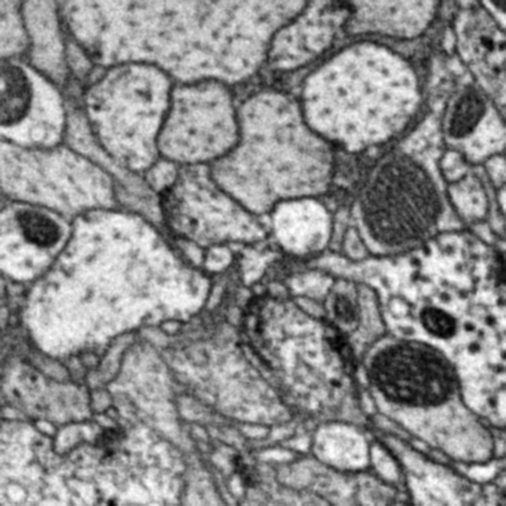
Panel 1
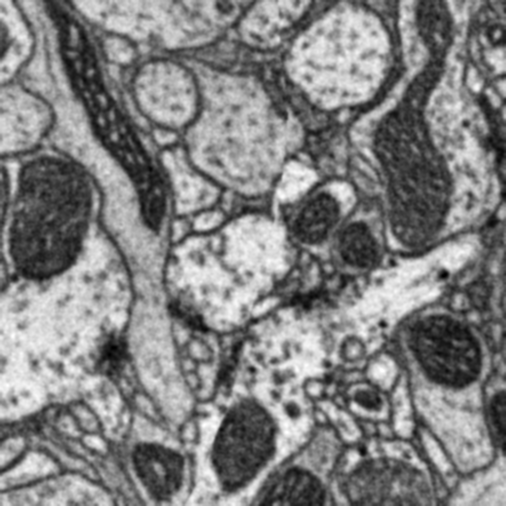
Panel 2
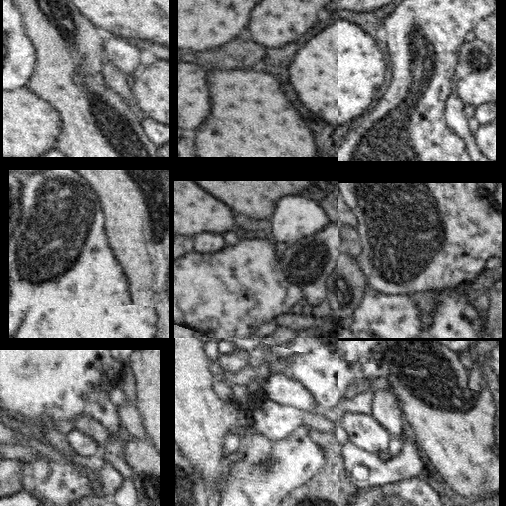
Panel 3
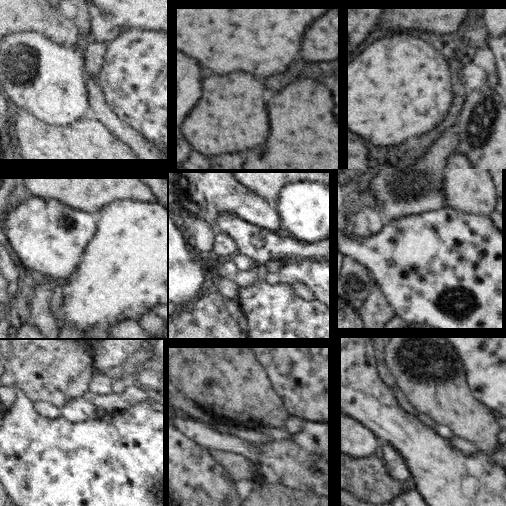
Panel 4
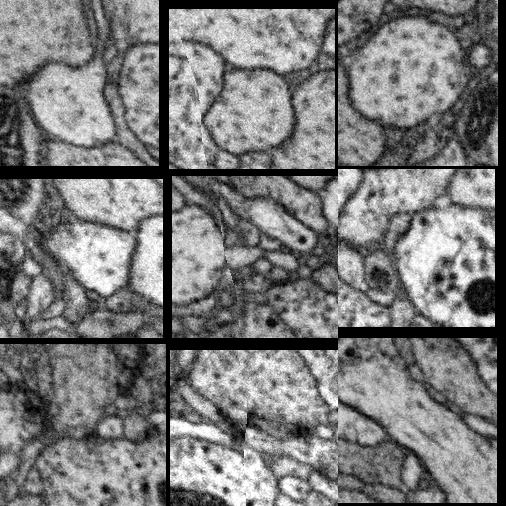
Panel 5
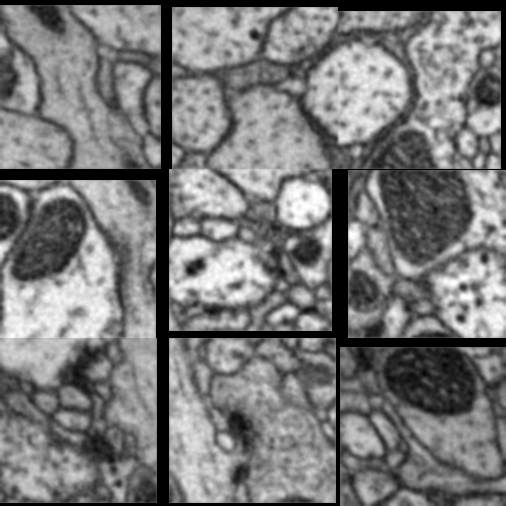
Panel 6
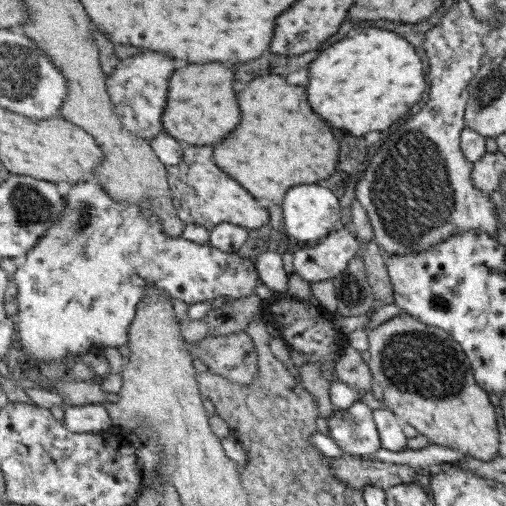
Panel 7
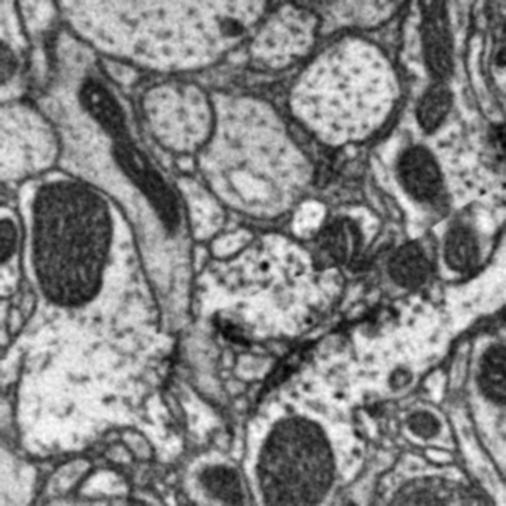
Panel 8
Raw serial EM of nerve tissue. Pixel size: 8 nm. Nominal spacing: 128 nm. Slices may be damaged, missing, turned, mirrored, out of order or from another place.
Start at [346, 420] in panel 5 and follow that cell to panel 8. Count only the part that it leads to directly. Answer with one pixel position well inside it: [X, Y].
[423, 425]

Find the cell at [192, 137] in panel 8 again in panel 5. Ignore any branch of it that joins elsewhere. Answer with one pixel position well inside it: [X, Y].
[257, 114]

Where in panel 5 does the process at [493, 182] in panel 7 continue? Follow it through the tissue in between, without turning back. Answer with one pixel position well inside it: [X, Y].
[482, 182]

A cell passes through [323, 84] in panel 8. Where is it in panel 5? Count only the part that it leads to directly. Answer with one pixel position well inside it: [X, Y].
[412, 68]

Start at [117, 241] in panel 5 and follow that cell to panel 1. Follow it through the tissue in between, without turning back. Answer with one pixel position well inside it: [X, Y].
[23, 246]

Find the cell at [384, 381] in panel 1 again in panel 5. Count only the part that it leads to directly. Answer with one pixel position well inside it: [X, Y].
[449, 368]

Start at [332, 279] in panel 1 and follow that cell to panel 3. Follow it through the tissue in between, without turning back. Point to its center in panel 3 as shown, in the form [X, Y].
[309, 263]

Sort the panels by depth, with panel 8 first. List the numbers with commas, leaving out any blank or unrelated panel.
8, 2, 3, 6, 7, 1, 4, 5

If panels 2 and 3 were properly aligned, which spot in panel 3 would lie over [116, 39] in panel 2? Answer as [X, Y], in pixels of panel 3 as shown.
[113, 36]

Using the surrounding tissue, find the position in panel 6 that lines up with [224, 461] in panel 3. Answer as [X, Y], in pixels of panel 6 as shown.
[205, 456]

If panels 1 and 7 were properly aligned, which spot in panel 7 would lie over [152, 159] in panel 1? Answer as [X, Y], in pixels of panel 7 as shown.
[165, 140]

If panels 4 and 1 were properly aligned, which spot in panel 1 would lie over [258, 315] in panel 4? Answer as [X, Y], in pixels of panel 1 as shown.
[257, 328]

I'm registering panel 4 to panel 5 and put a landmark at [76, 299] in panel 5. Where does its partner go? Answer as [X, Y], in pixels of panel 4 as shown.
[50, 285]

